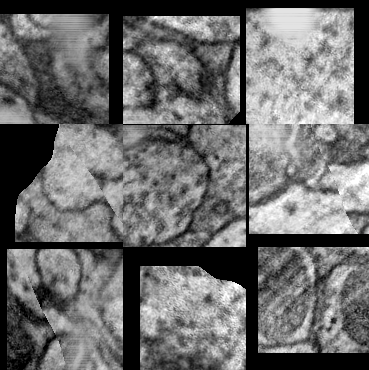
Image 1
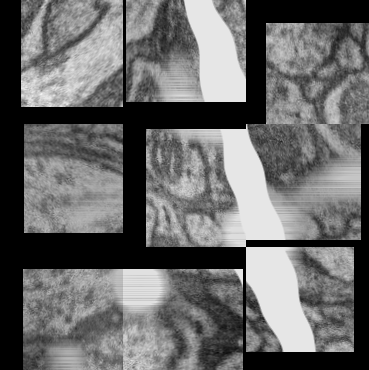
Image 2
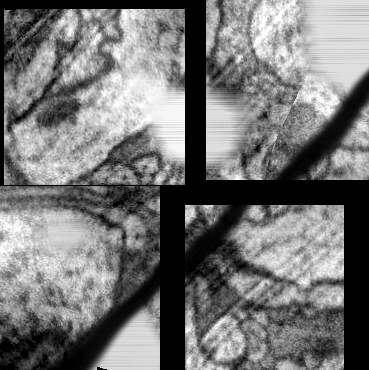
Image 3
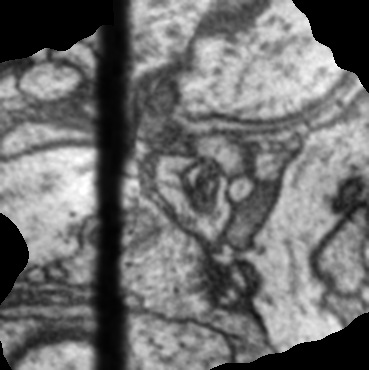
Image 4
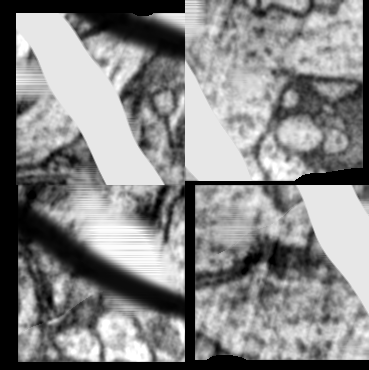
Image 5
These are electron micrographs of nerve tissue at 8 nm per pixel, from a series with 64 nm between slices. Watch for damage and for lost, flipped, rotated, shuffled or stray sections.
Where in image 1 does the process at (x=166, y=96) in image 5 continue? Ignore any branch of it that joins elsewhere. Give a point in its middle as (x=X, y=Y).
(x=324, y=131)

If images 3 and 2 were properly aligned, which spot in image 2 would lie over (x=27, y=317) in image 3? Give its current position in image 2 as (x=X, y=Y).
(x=30, y=304)

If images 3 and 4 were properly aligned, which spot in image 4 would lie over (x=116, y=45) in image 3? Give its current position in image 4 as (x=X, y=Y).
(x=328, y=284)

